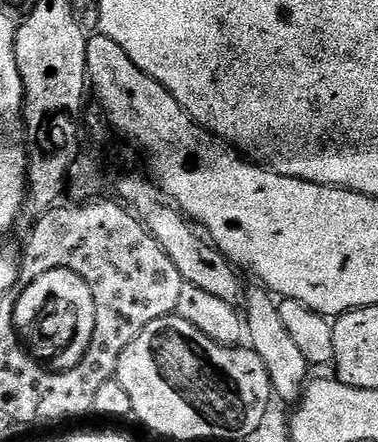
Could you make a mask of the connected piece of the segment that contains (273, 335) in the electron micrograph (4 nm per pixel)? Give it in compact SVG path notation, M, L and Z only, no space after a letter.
M254 285L254 288L251 286L245 292L244 331L248 336L249 346L258 354L260 361L264 361L268 369L273 394L277 398L279 395L284 402L290 403L289 405L297 404L307 386L306 374L312 371L312 364L304 357L304 353L300 353L300 348L292 342L288 329L284 329L284 321L280 321L275 296L261 285Z

